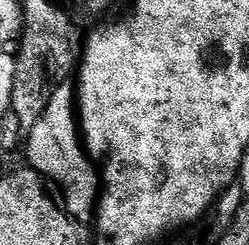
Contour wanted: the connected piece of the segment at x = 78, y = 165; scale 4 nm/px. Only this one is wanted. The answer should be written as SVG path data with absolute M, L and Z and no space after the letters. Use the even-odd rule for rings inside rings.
M70 82L55 89L45 113L33 125L25 139L30 170L39 172L44 180L56 183L63 190L62 206L76 224L82 225L96 218L101 198L101 179L94 171L84 144L81 142L81 124L77 118L77 91Z

